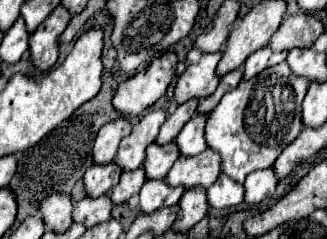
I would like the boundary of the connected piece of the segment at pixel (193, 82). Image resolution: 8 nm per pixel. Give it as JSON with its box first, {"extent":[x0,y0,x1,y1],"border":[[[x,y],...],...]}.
{"extent":[173,53,221,103],"border":[[[207,53],[201,55],[199,63],[189,65],[187,71],[177,79],[173,99],[175,103],[185,103],[189,99],[205,99],[213,95],[217,89],[219,77],[215,75],[215,67],[221,59],[221,53]]]}

